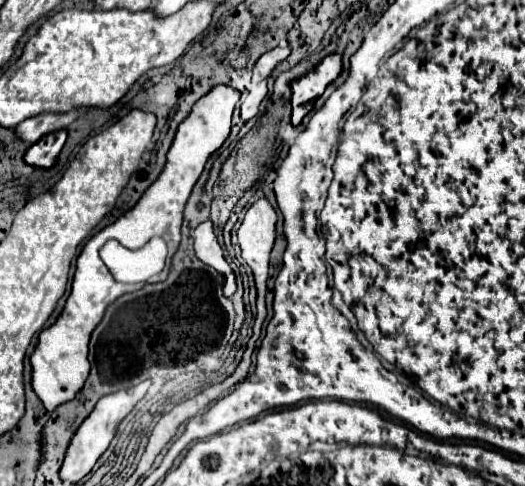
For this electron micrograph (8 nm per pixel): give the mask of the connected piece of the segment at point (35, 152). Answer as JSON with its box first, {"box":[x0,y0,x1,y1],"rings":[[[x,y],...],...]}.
{"box":[24,130,68,168],"rings":[[[56,130],[54,134],[46,134],[46,138],[40,138],[36,144],[32,144],[24,156],[24,160],[32,166],[40,168],[50,168],[54,166],[64,142],[66,142],[68,132],[66,130]]]}

